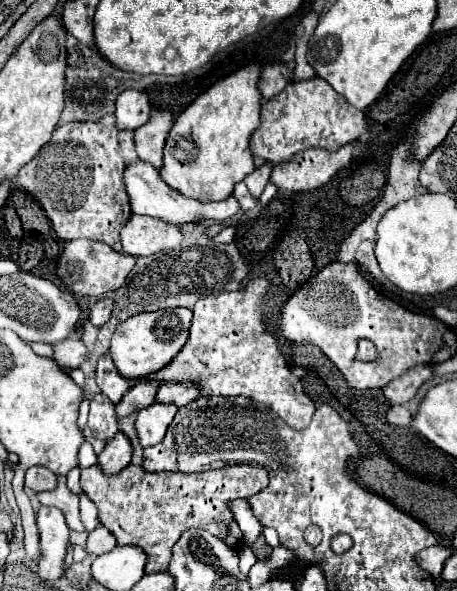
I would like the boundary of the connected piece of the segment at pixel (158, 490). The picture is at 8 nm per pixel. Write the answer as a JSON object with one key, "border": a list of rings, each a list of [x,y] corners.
{"border":[[[97,464],[81,470],[81,488],[95,502],[99,510],[99,522],[117,538],[117,546],[133,544],[147,554],[145,574],[167,570],[171,548],[189,528],[209,530],[215,538],[229,544],[229,548],[239,548],[243,534],[229,512],[229,502],[257,494],[267,486],[267,482],[267,470],[253,464],[227,464],[219,470],[207,470],[199,474],[151,474],[133,464],[115,476],[107,476]]]}

